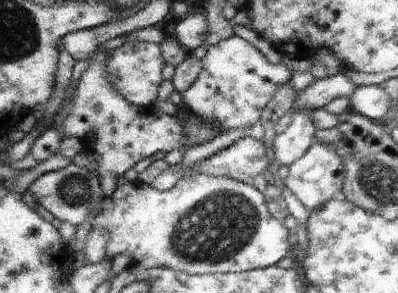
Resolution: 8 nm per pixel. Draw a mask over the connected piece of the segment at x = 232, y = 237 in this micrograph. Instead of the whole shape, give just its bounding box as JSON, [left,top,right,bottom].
[92,174,291,275]

